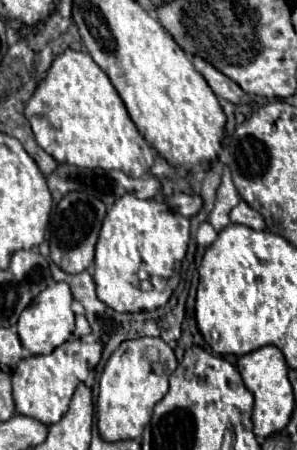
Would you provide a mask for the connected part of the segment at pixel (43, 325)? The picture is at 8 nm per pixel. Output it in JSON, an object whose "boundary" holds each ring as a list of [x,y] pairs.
{"boundary":[[[53,283],[43,293],[39,293],[39,297],[35,297],[35,301],[21,313],[17,323],[23,347],[29,349],[33,355],[47,355],[55,347],[63,345],[75,329],[75,313],[71,311],[71,303],[73,295],[67,283]]]}

